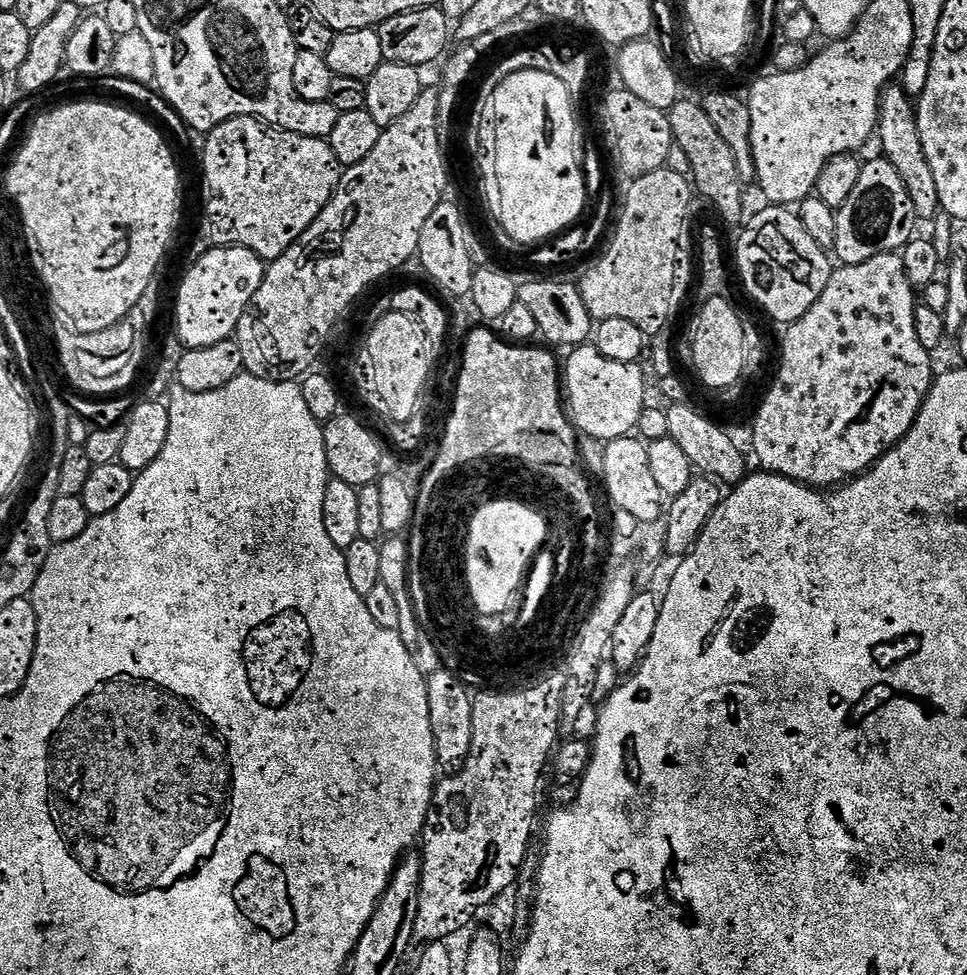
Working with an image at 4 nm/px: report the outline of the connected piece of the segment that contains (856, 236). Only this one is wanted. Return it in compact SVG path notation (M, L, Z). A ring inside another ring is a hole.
M887 158L872 160L860 169L858 186L854 186L850 198L836 212L836 243L834 256L841 265L856 264L867 253L871 244L880 244L888 250L895 249L896 239L904 232L908 219L913 219L912 199L898 170Z

